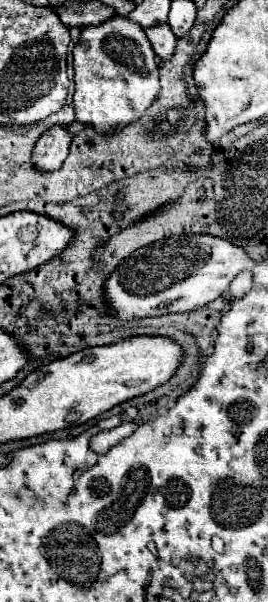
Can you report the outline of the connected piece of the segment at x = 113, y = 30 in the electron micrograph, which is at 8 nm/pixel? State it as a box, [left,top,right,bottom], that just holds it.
[74,17,160,135]

